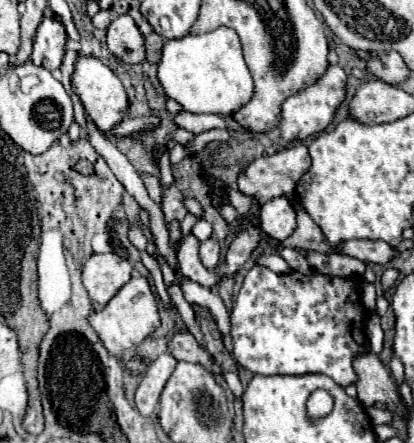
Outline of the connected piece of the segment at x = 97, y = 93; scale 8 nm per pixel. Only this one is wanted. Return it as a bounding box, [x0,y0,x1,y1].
[72,56,128,132]

